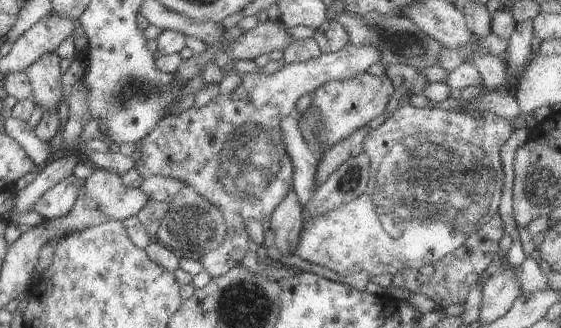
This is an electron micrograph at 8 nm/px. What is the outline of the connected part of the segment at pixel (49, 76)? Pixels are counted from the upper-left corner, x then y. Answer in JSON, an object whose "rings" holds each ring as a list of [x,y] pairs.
{"rings":[[[56,51],[47,52],[24,70],[33,88],[35,104],[42,106],[44,112],[56,111],[60,99],[66,95],[61,83],[60,60]]]}

